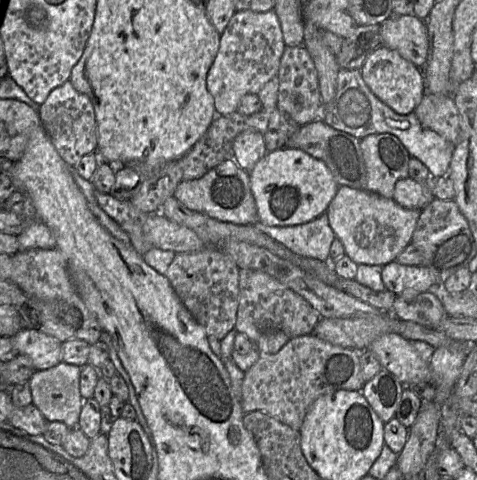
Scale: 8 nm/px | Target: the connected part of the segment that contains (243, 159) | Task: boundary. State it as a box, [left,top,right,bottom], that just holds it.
[232,130,267,173]

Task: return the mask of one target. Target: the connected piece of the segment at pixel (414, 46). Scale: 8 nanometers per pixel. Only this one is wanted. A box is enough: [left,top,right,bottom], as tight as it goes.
[380,15,429,68]

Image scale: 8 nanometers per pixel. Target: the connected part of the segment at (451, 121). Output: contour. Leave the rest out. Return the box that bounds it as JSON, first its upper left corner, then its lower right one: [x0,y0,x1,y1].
[414,92,460,145]

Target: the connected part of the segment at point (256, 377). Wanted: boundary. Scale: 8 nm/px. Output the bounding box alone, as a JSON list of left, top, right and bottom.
[240,334,366,430]

